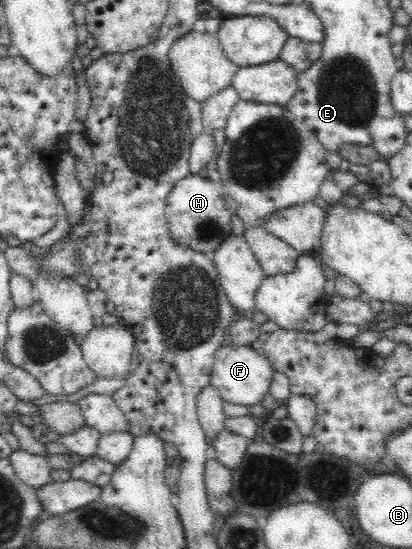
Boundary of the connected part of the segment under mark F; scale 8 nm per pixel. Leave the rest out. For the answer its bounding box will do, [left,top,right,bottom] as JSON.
[211,344,274,405]

